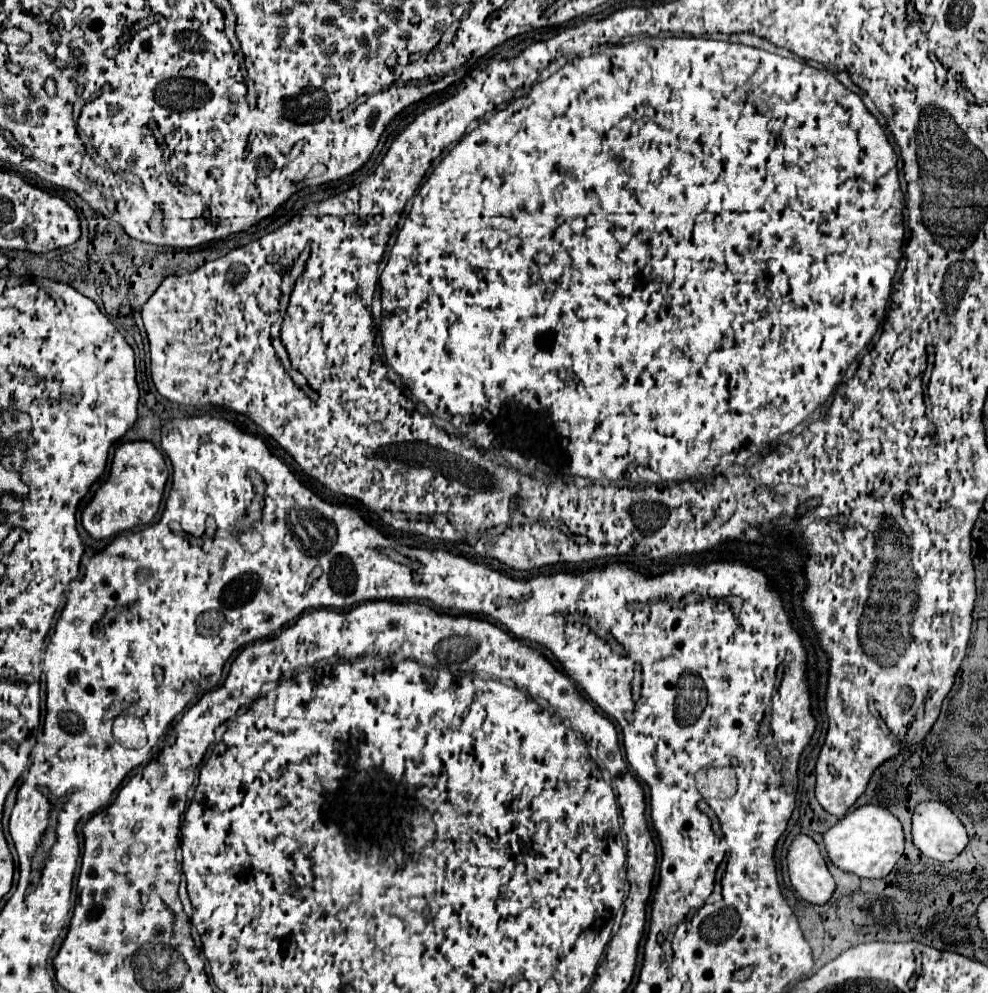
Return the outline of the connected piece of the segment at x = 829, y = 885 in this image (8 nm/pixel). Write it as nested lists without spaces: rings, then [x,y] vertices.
[[[804,834],[796,836],[790,846],[788,872],[798,896],[810,904],[826,904],[836,890],[836,882],[818,844]]]

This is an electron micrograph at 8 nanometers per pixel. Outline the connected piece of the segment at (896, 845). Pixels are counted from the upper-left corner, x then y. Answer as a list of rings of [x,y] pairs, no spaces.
[[[860,806],[848,812],[824,834],[824,844],[830,860],[844,872],[860,878],[884,878],[892,872],[900,856],[904,854],[904,832],[902,824],[894,814],[880,806]]]

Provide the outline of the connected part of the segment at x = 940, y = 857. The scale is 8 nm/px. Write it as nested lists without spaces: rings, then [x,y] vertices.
[[[922,802],[912,818],[914,846],[938,862],[954,860],[968,844],[968,834],[958,816],[942,802]]]

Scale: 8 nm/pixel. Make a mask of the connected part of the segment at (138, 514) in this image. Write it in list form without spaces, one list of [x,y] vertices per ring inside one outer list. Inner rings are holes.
[[[122,442],[114,452],[108,478],[100,484],[92,500],[82,510],[82,526],[94,538],[106,540],[124,530],[132,530],[134,526],[150,524],[160,508],[166,480],[168,468],[164,456],[154,448],[152,442]]]

